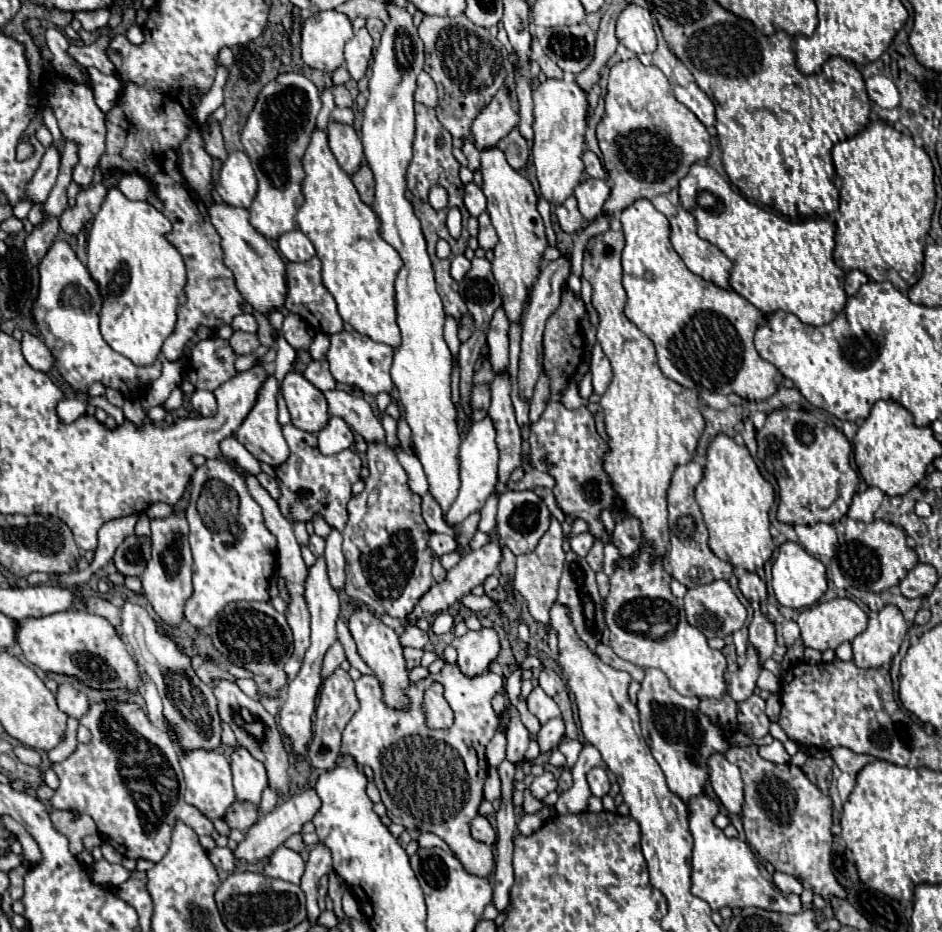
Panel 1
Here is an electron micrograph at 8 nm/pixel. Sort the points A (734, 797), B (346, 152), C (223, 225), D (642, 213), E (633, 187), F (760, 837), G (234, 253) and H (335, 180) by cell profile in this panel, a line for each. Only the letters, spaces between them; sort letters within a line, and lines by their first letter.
A
B
C G
D
E
F
H

